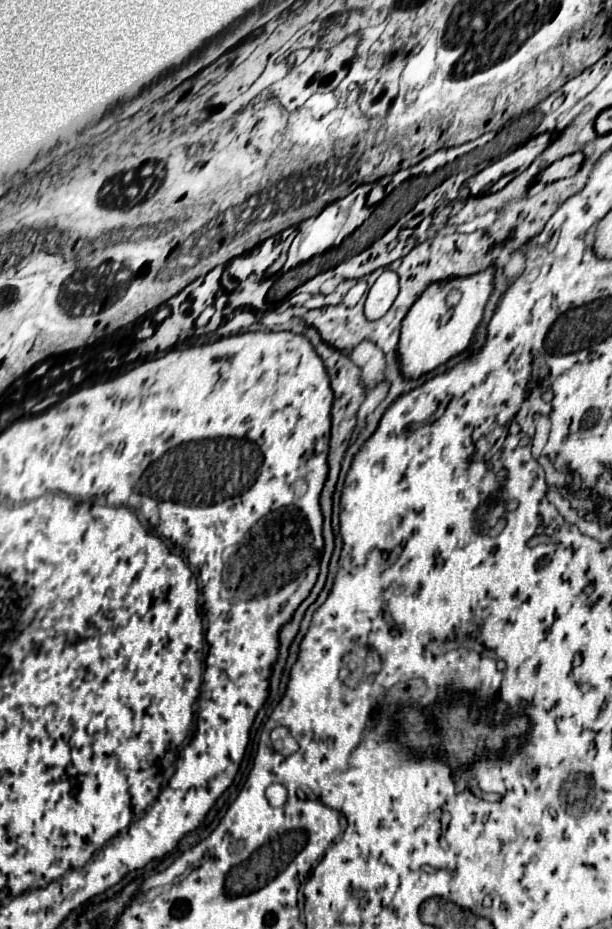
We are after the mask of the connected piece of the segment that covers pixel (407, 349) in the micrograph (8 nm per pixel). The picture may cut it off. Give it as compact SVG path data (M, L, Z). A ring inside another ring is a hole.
M490 266L470 276L452 276L448 280L430 282L424 288L424 292L408 308L400 326L400 340L398 340L396 356L400 358L400 374L406 380L418 380L420 376L436 370L438 366L446 364L450 358L470 348L476 328L484 316L484 306L494 290L494 276L496 276L496 268ZM452 288L460 290L462 296L456 306L446 308L444 298L448 290Z

